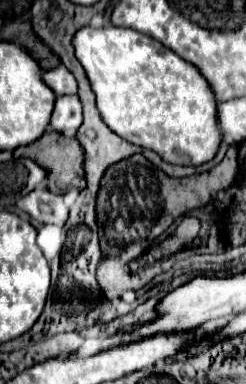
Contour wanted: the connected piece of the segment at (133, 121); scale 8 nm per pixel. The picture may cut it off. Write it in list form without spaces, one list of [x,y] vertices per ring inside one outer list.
[[[114,25],[102,29],[84,27],[74,35],[72,43],[76,47],[76,57],[88,71],[92,89],[96,93],[98,111],[114,133],[118,133],[128,143],[156,151],[164,161],[172,165],[200,167],[216,157],[218,147],[224,139],[218,127],[218,101],[210,83],[204,79],[198,67],[192,67],[190,61],[184,61],[152,37]]]

